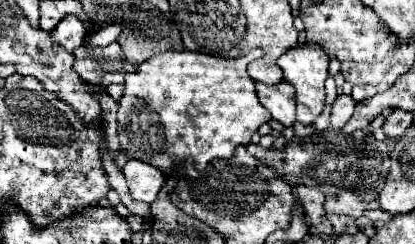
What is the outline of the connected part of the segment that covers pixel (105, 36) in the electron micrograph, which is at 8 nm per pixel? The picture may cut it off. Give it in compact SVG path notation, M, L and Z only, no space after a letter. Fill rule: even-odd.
M113 23L113 25L107 25L101 31L95 31L93 35L85 37L85 43L87 45L97 45L97 47L109 45L109 43L117 41L117 37L121 35L121 31L123 31L123 25L121 23Z

